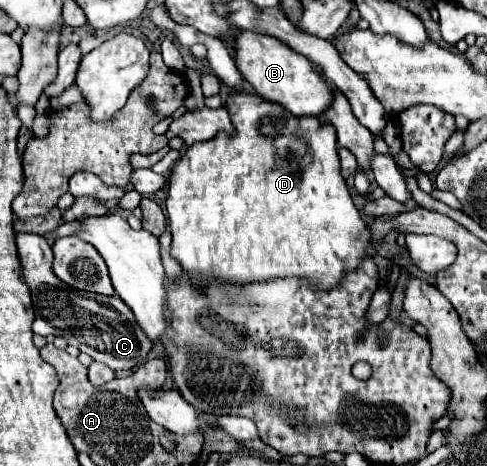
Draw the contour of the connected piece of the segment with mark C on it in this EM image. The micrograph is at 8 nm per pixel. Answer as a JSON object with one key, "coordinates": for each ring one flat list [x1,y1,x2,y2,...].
{"coordinates":[[18,233,18,255,20,255,20,275,28,285,34,301,36,321,32,331,38,335,62,335,68,345,76,347,80,353,90,355,94,361,102,361,112,369,134,369,142,365,152,349,150,339,144,335,134,319,134,313,120,297,100,297,94,293,72,289,62,283,52,271,52,247,40,235]]}

